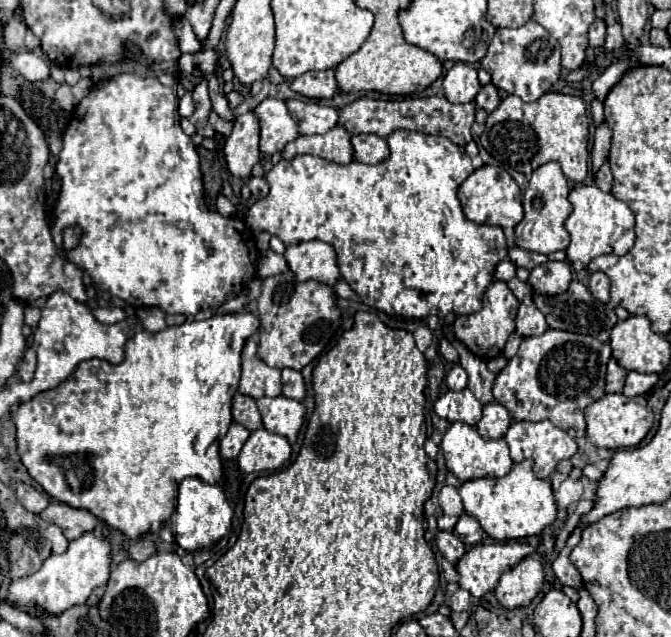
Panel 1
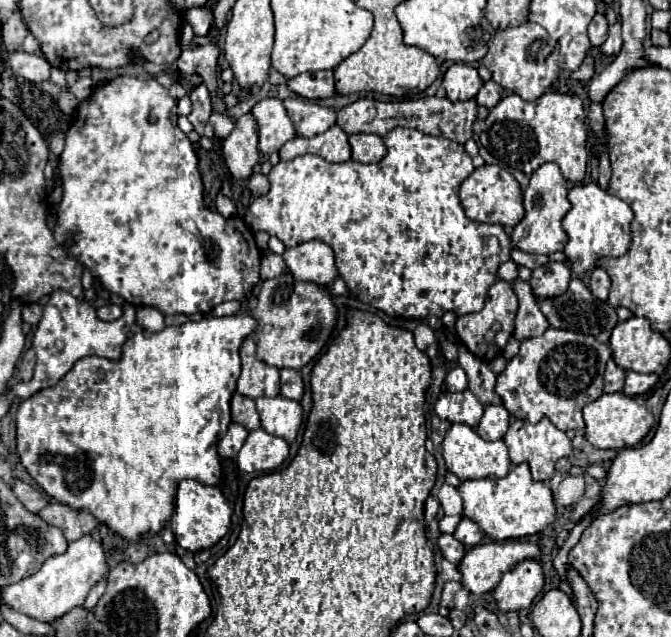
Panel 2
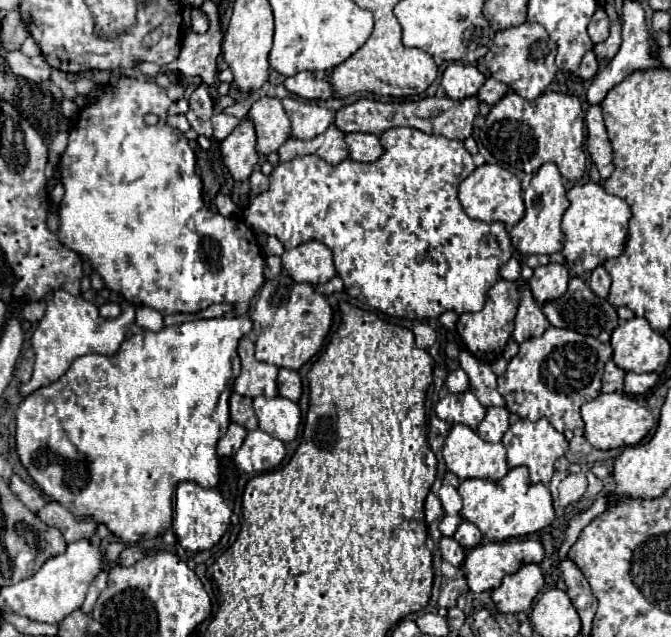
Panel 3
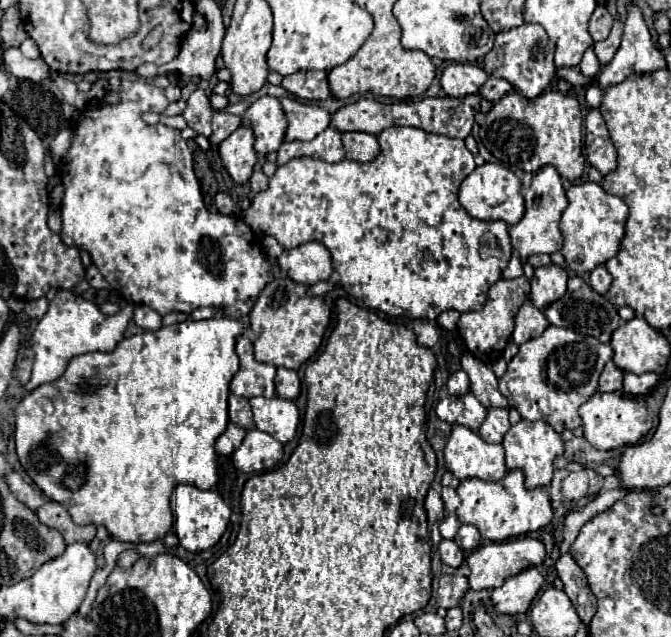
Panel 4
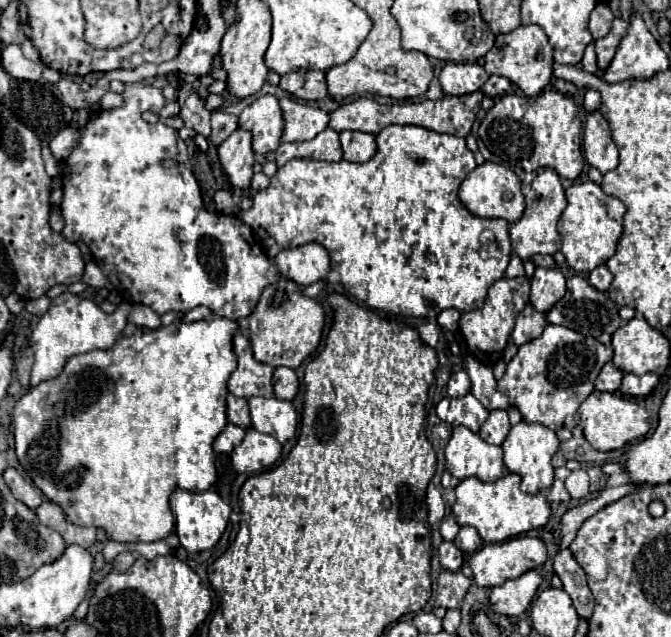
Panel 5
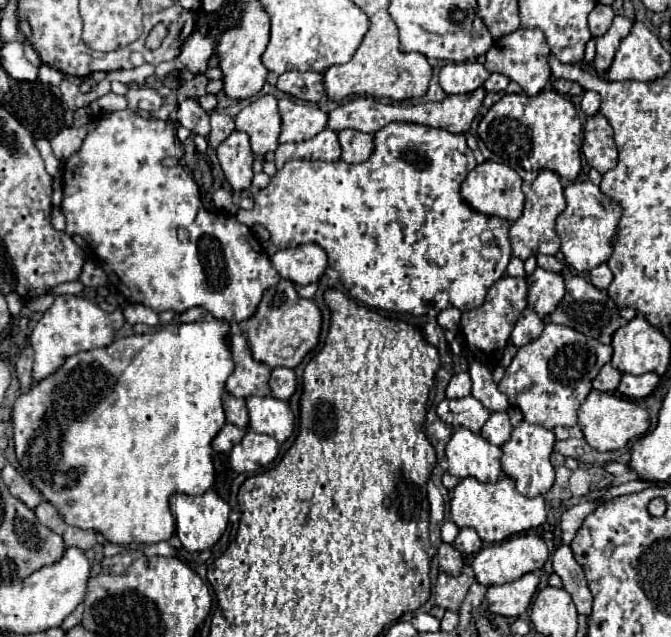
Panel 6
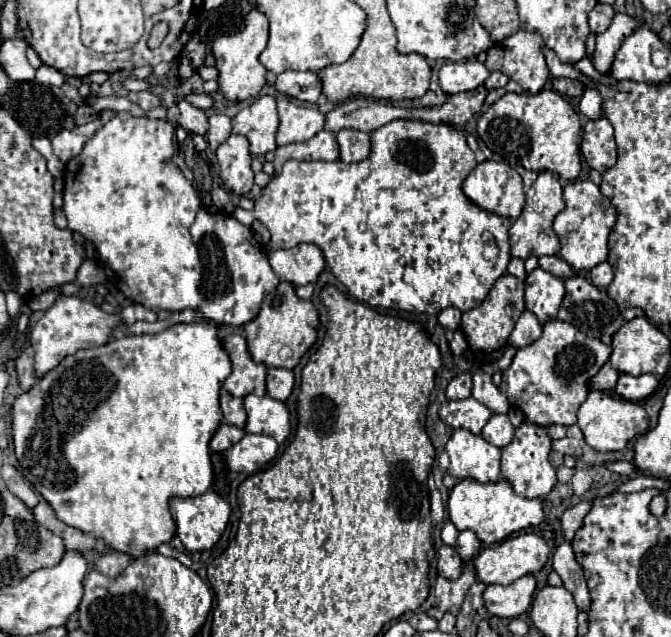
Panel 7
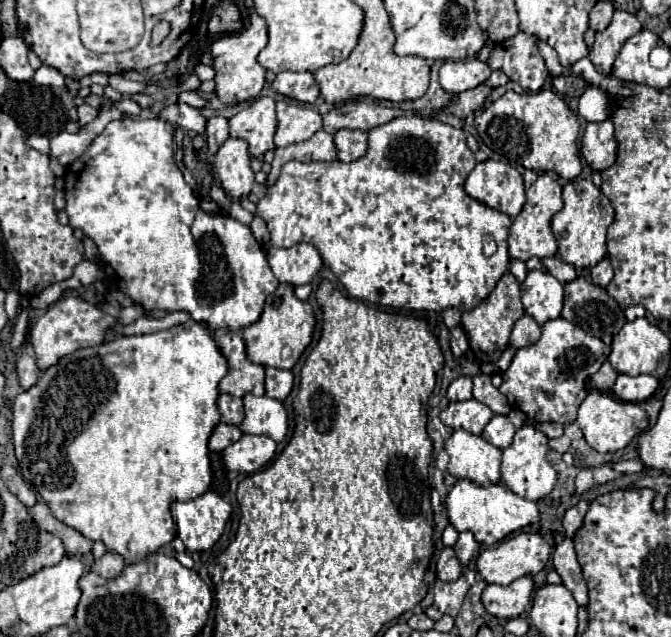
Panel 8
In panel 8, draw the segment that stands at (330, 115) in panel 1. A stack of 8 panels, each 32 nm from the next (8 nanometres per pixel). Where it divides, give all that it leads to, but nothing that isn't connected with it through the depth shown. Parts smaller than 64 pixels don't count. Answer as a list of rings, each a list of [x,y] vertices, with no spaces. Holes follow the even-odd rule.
[[[278,102],[276,114],[278,114],[278,128],[274,136],[276,146],[304,142],[312,138],[318,130],[322,130],[322,114],[308,106]]]

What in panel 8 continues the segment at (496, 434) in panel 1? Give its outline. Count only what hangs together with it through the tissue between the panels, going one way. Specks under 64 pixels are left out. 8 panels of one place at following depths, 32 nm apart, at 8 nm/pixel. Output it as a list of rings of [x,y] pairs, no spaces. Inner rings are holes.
[[[492,416],[492,420],[486,424],[482,438],[488,440],[490,444],[494,444],[496,448],[508,448],[512,444],[516,428],[512,426],[512,422],[508,420],[508,416]]]

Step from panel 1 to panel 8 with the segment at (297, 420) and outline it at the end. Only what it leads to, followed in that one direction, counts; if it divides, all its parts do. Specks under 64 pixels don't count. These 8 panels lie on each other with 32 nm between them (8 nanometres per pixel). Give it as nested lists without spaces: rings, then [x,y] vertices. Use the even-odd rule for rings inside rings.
[[[244,396],[244,422],[240,430],[244,434],[264,434],[276,442],[282,442],[288,434],[288,412],[280,400],[268,396]]]

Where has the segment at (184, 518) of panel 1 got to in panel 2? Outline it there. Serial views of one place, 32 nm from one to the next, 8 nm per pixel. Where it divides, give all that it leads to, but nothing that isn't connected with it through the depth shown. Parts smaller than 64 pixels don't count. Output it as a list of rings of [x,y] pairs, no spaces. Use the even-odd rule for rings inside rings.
[[[182,480],[176,492],[176,508],[170,520],[170,528],[176,536],[176,542],[190,552],[214,546],[231,525],[233,509],[218,486],[206,486],[198,480]]]

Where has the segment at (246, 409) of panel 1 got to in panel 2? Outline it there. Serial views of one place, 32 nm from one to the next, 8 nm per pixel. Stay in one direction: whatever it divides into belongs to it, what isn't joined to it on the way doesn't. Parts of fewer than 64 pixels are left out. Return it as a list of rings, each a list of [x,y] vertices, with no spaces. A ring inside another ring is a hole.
[[[236,392],[232,396],[230,408],[232,408],[232,422],[242,424],[246,430],[258,430],[260,428],[260,416],[256,412],[256,402],[252,398]]]

